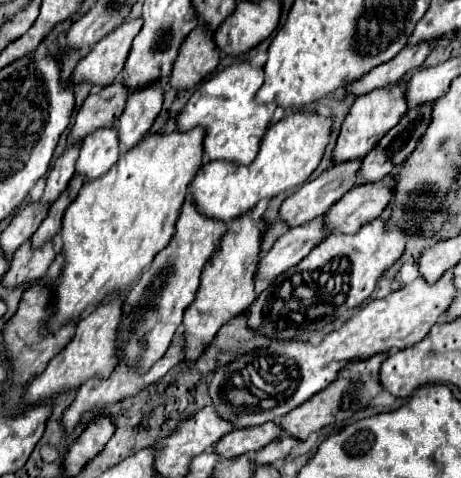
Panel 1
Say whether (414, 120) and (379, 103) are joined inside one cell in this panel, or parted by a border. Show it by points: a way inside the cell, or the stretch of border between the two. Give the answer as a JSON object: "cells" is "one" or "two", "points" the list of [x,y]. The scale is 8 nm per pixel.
{"cells":"two","points":[[362,159],[368,152],[372,151],[372,148],[380,142],[386,132],[389,132],[400,122],[406,115],[408,108]]}

